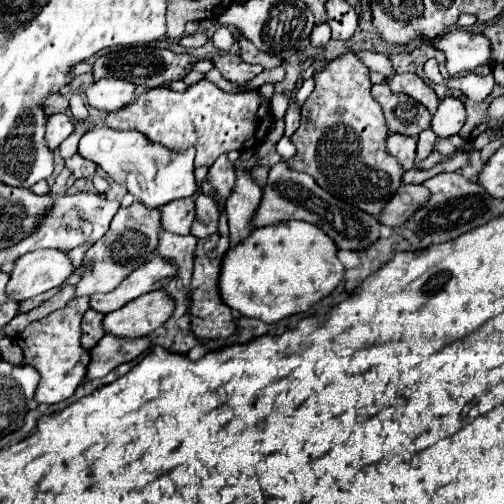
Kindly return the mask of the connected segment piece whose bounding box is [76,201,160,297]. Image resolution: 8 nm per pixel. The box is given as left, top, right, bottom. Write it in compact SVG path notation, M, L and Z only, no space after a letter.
M134 201L130 207L120 207L112 219L110 231L104 237L106 247L92 245L82 259L82 279L76 285L76 297L90 297L94 293L108 293L132 273L132 269L140 267L142 261L156 249L160 231L160 211L148 209L144 203Z

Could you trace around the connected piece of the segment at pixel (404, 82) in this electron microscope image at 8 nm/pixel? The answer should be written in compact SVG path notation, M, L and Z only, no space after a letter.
M406 73L406 75L394 75L394 79L386 79L386 83L390 85L390 89L394 93L406 93L410 95L412 99L420 101L430 113L436 113L436 107L438 107L438 97L436 93L432 91L432 87L428 87L418 75L412 75L412 73Z

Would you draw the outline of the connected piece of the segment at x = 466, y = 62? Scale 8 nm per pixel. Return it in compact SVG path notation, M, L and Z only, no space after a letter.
M452 29L446 35L434 39L432 47L444 53L446 69L450 75L470 71L478 65L490 63L488 39L480 33L470 33L464 29Z

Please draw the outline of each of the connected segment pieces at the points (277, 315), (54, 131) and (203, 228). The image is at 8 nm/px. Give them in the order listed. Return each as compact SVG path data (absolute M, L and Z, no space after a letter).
M282 221L254 229L250 237L224 253L218 277L220 297L240 315L264 323L276 323L294 313L308 311L314 303L332 293L344 277L344 267L336 251L330 237L306 221Z
M64 113L50 115L48 125L46 125L46 141L48 141L50 149L54 151L72 133L72 129L74 129L74 125L68 115L64 115Z
M202 193L194 197L194 203L196 203L196 219L194 219L194 225L192 225L190 233L194 237L202 239L202 237L208 237L216 231L220 207L216 205L216 201L212 201L210 197L206 197Z

